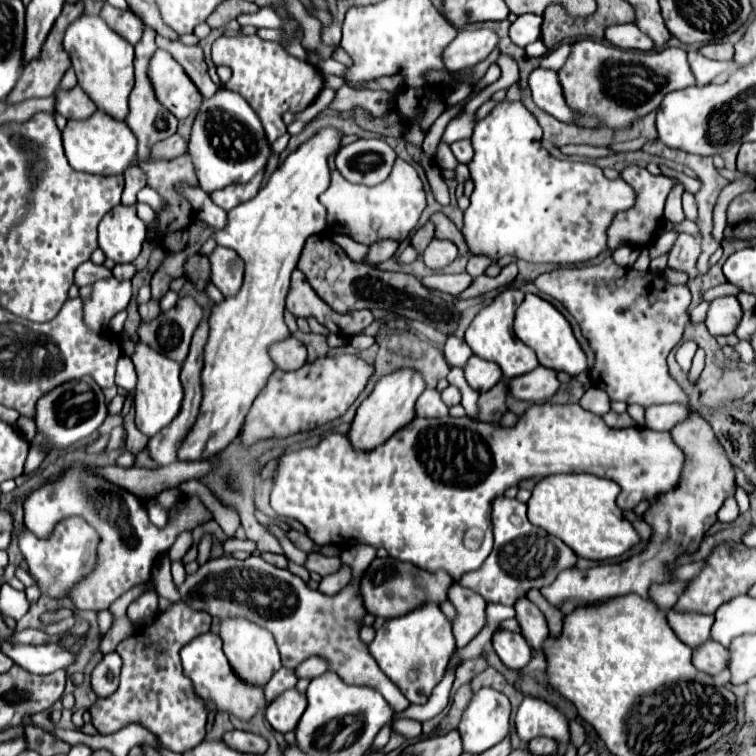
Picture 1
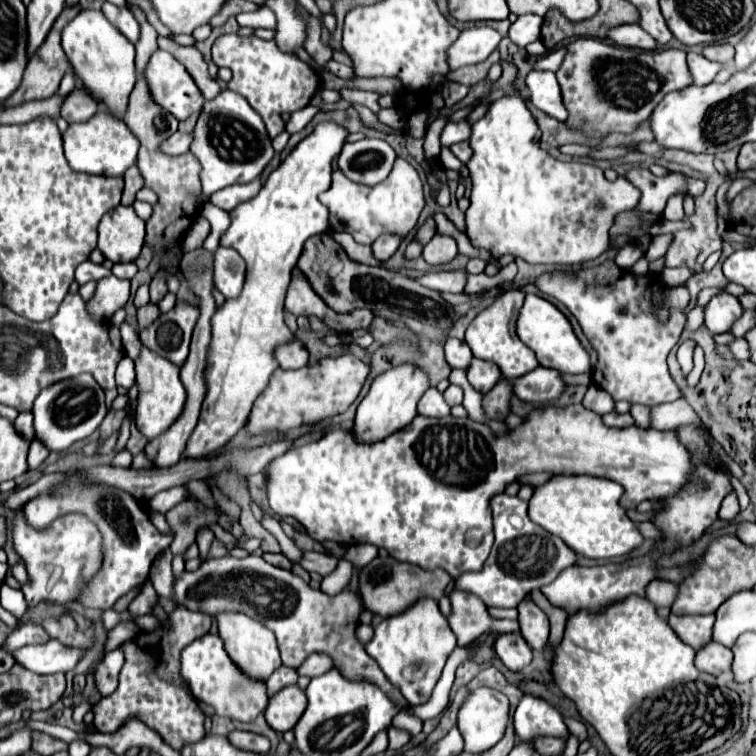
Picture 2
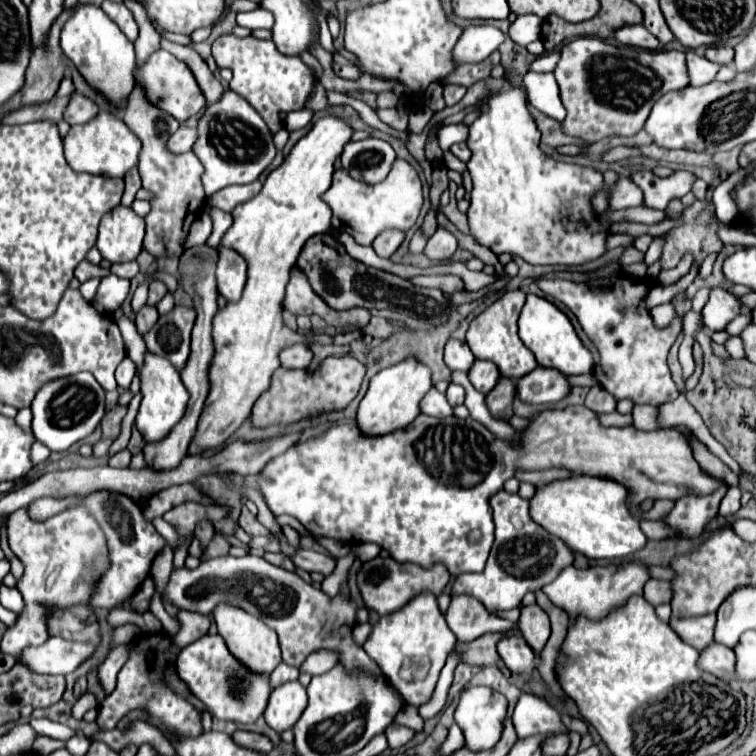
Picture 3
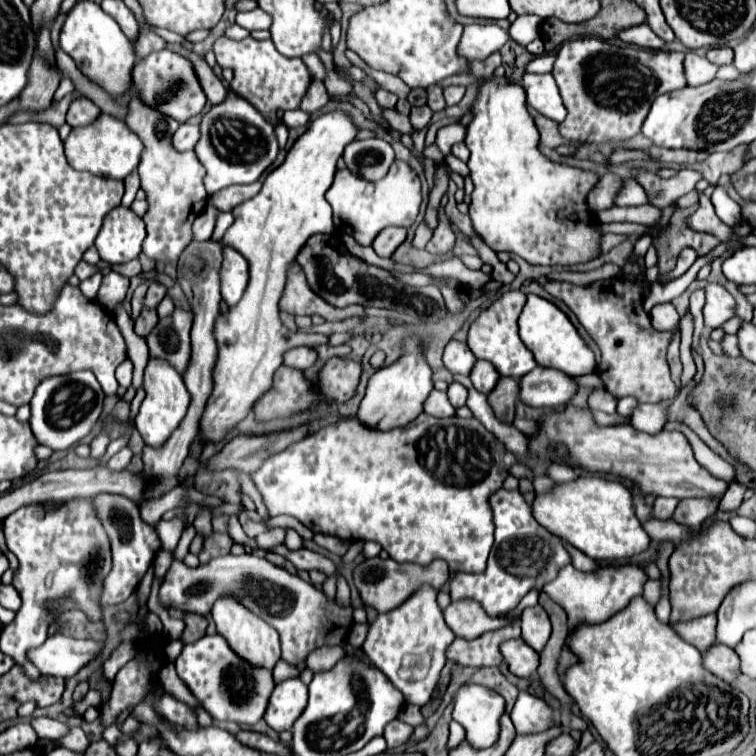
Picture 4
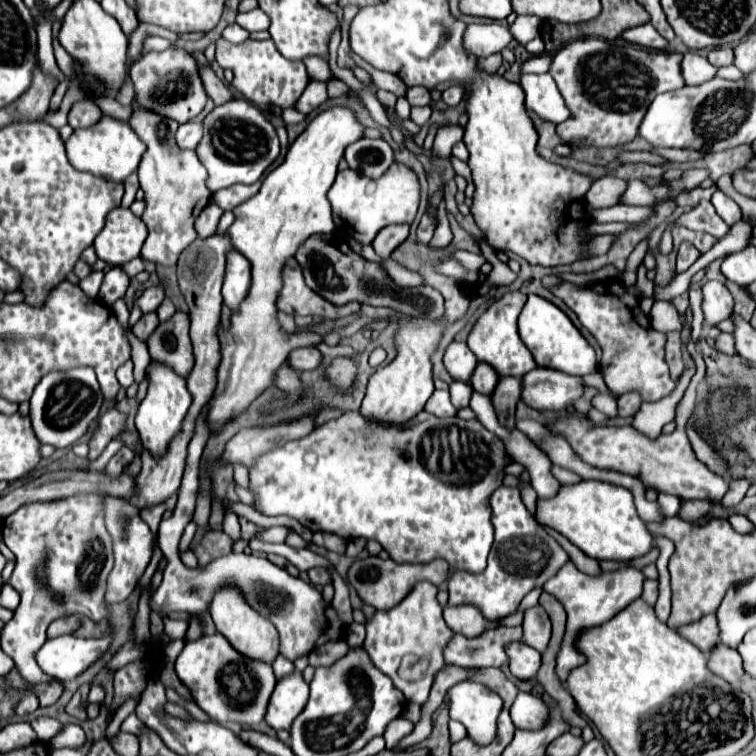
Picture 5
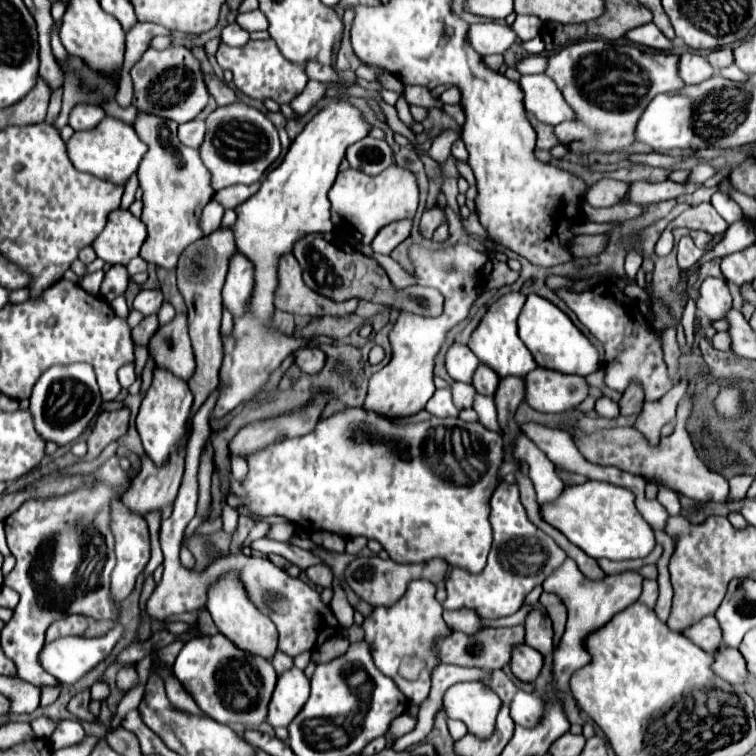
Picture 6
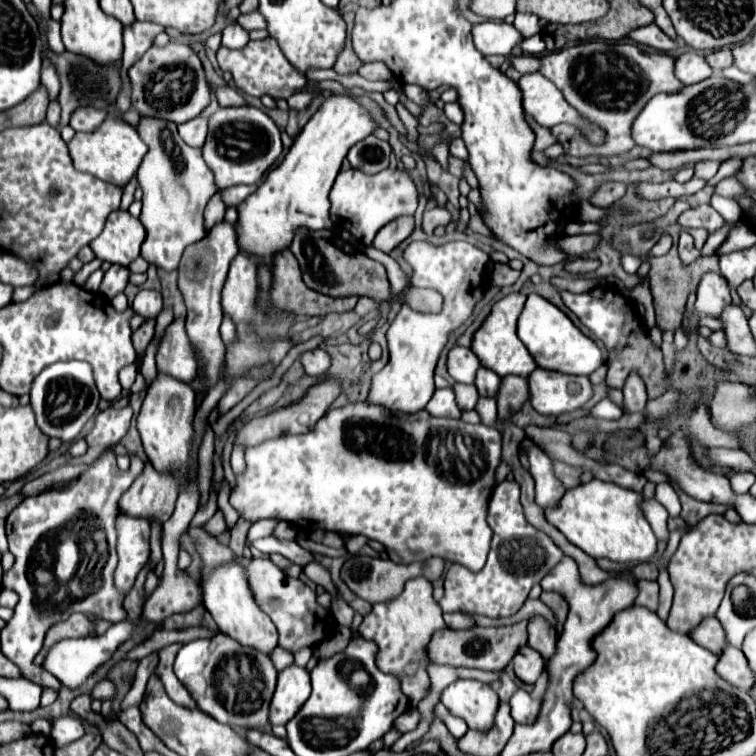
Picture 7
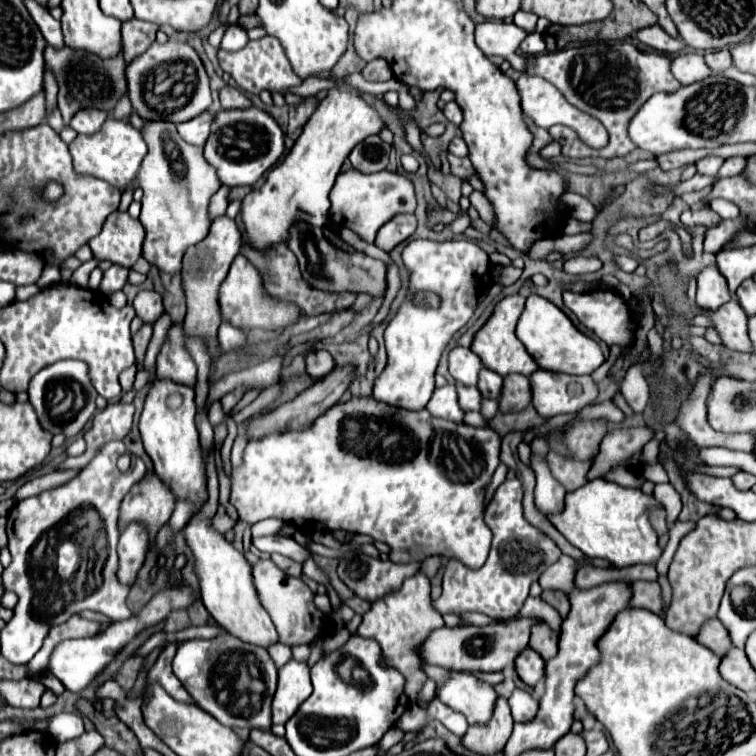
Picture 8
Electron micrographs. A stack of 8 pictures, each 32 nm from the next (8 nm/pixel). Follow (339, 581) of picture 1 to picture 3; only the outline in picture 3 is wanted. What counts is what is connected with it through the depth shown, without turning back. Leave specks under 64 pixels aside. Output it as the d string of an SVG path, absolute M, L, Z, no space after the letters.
M350 551L346 556L344 556L344 558L340 558L340 560L338 560L336 570L334 570L330 576L326 576L326 578L324 578L324 582L322 582L322 590L324 590L330 598L334 598L334 596L338 594L338 588L340 588L340 584L346 580L348 568L352 566L354 560L355 555Z

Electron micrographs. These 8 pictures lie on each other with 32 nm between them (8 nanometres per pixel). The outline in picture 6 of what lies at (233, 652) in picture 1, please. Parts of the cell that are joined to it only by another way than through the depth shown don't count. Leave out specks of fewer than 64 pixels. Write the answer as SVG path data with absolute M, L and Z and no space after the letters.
M230 570L220 574L210 586L208 586L208 602L206 610L212 614L214 624L218 630L228 636L232 642L236 642L238 648L244 648L248 652L256 652L258 656L268 656L272 658L276 648L278 648L278 632L272 620L264 616L248 598L248 592L244 588L244 582L240 578L238 570Z

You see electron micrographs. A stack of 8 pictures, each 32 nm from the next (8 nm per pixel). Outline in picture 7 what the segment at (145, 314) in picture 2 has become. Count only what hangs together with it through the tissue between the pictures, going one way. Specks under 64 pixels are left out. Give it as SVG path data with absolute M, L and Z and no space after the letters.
M146 320L136 332L132 332L132 342L134 342L134 348L136 348L138 356L144 354L152 336L154 336L154 320Z

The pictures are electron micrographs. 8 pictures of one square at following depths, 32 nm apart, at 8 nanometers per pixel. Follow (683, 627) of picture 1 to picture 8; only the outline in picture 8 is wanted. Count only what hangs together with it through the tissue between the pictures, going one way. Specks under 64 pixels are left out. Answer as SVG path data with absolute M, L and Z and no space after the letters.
M718 618L704 624L704 632L700 632L700 636L696 636L696 640L700 644L708 646L712 652L716 652L720 658L726 656L728 650L732 648L732 640L728 636L728 630L724 628L724 624Z

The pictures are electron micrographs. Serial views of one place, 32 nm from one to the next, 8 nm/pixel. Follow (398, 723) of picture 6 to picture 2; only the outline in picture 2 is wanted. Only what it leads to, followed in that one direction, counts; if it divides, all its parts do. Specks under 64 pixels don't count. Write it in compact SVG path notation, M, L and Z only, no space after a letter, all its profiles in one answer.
M390 726L388 728L388 740L390 740L390 744L388 744L389 750L398 750L400 746L404 746L404 744L408 744L410 742L410 734L406 732L406 730L400 730L400 728L394 728L394 726Z

